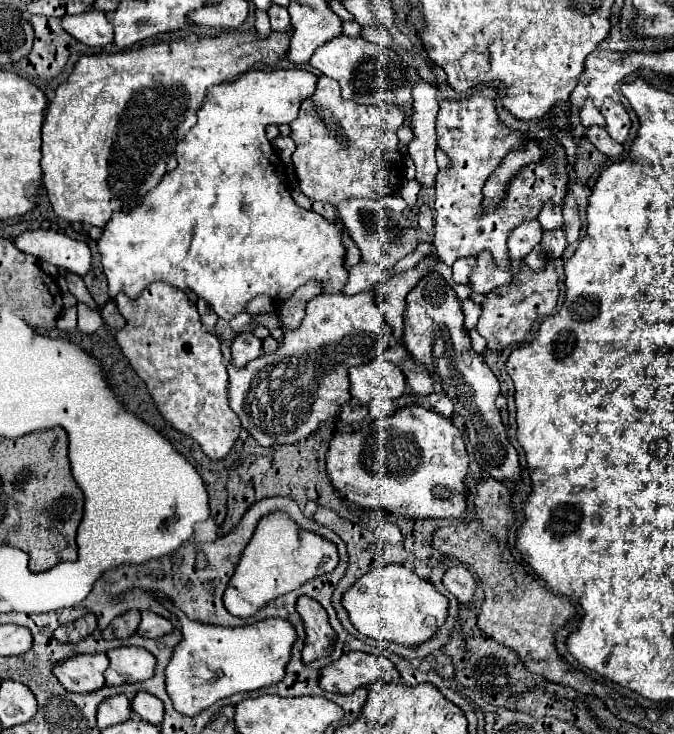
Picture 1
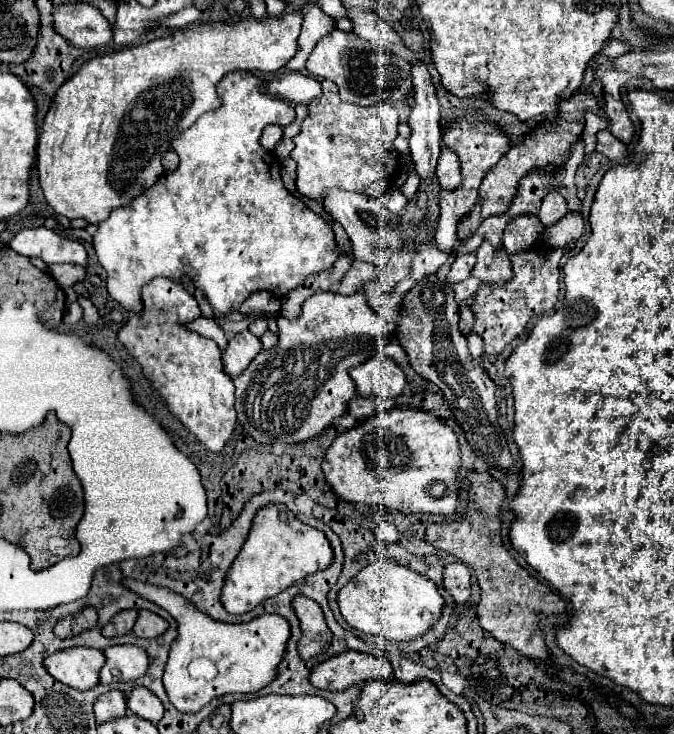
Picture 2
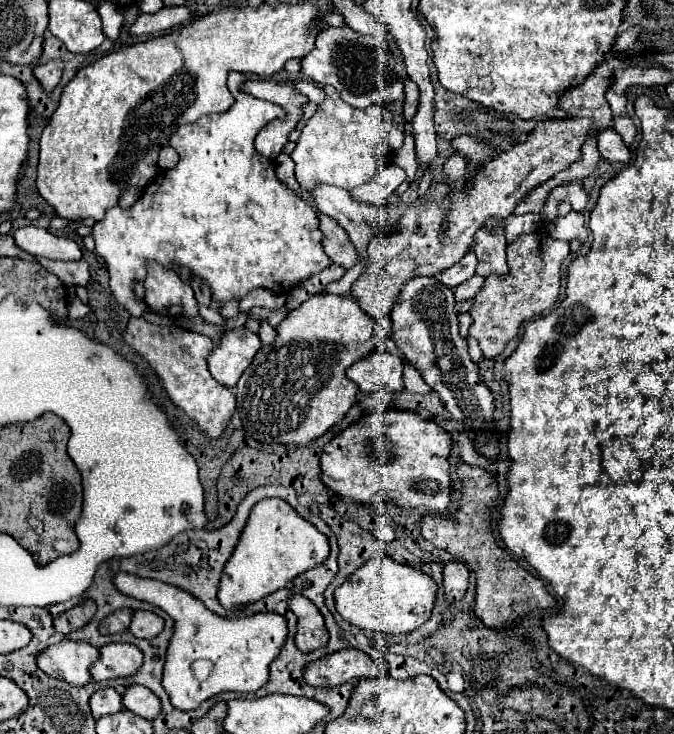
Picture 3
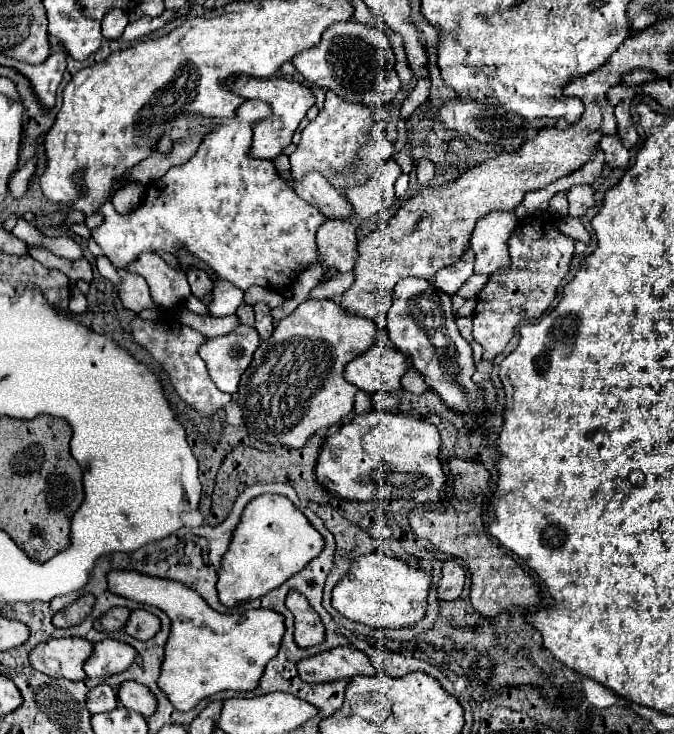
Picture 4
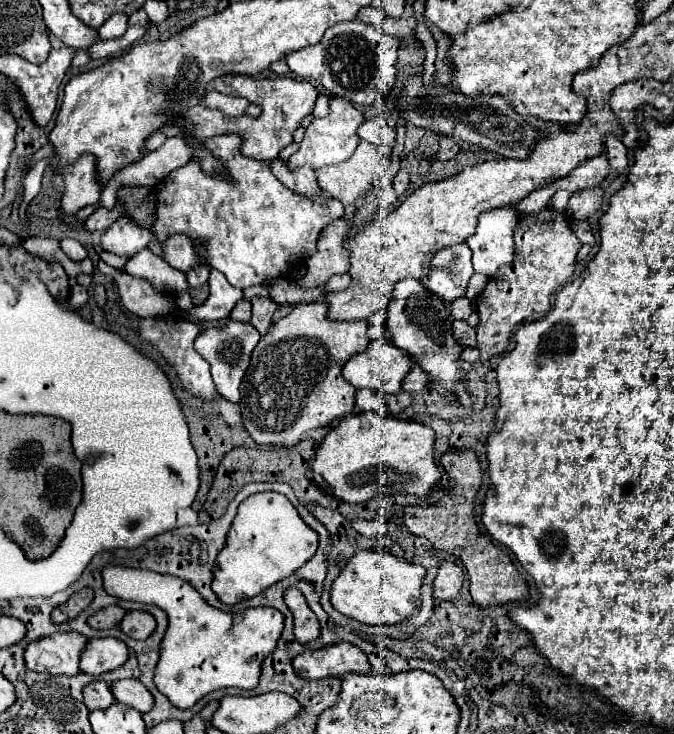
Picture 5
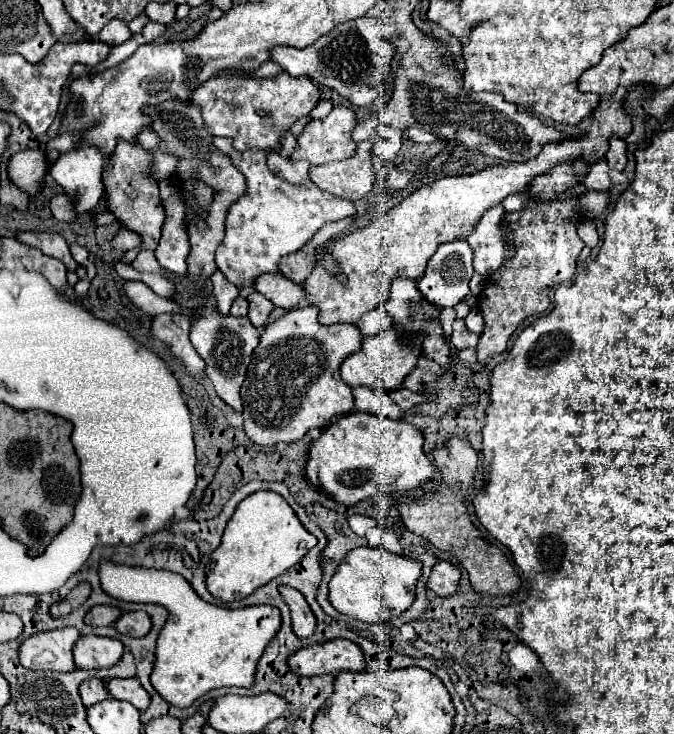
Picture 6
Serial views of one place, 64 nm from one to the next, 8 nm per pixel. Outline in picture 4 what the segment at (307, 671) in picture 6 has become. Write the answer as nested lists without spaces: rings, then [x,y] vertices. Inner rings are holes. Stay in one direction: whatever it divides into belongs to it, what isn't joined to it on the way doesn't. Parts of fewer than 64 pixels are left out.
[[[338,646],[328,652],[320,652],[318,656],[302,658],[302,662],[298,662],[296,668],[298,668],[298,676],[310,684],[332,682],[342,678],[348,680],[358,674],[366,674],[366,676],[376,674],[376,668],[372,666],[370,658],[358,648],[350,648],[350,646]]]

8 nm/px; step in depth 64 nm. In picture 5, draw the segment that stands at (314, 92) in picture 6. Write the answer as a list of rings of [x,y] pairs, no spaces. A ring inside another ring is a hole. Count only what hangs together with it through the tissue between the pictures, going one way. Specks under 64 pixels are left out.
[[[226,74],[226,76],[214,78],[208,88],[218,90],[218,92],[228,94],[228,96],[246,98],[250,104],[260,106],[262,114],[260,116],[242,114],[242,116],[230,118],[230,116],[226,116],[224,112],[220,112],[216,108],[196,104],[186,114],[192,120],[192,124],[196,124],[194,136],[198,140],[204,140],[204,138],[212,138],[212,136],[218,136],[218,134],[238,134],[242,138],[242,144],[240,144],[242,154],[246,154],[250,158],[258,158],[258,160],[274,160],[278,156],[278,152],[292,142],[292,132],[300,126],[302,118],[312,112],[316,96],[318,96],[318,90],[310,82],[292,80],[288,76],[250,78],[250,76]]]

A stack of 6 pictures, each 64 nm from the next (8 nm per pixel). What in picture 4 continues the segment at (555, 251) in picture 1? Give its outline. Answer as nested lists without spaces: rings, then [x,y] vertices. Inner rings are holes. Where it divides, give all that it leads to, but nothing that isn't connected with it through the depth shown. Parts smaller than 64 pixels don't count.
[[[570,216],[564,218],[564,220],[560,222],[560,230],[566,232],[566,234],[570,234],[574,240],[584,242],[584,244],[590,242],[590,232],[584,228],[584,224],[582,224],[580,218],[570,218]]]

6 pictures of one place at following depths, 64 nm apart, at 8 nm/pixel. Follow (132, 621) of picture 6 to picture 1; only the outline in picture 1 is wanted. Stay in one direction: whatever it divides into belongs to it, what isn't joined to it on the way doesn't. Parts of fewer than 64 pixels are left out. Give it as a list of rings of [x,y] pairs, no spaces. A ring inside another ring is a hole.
[[[142,612],[142,620],[138,624],[136,634],[140,634],[142,638],[160,638],[164,634],[170,634],[174,630],[174,626],[170,624],[170,620],[154,614],[154,612]]]

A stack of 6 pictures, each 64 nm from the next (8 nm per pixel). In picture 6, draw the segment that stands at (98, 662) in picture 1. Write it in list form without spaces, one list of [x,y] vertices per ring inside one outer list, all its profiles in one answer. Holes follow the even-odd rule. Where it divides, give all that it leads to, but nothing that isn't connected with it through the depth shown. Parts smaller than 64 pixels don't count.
[[[76,628],[38,632],[20,644],[20,664],[30,670],[70,672],[72,668],[76,668],[72,660],[72,646],[78,636],[80,632]]]

